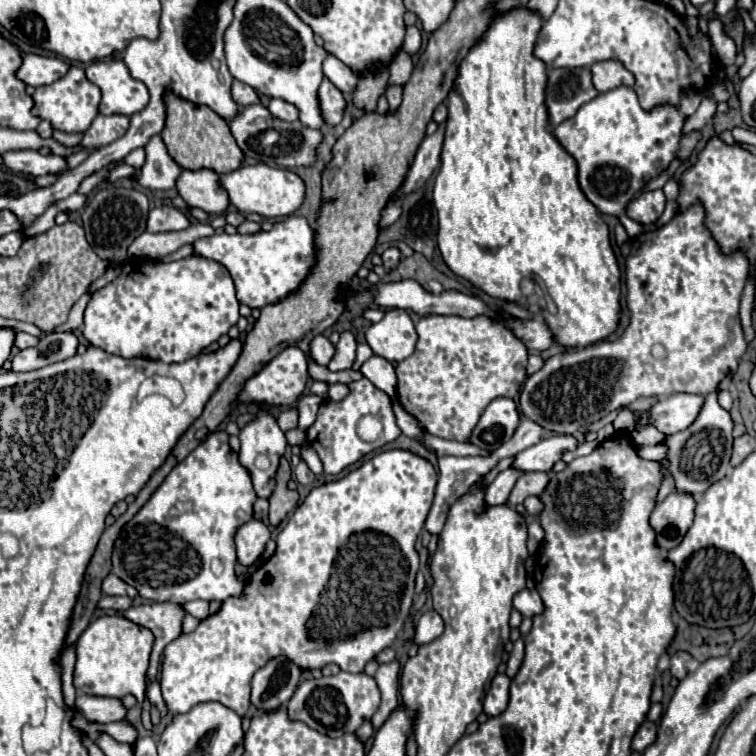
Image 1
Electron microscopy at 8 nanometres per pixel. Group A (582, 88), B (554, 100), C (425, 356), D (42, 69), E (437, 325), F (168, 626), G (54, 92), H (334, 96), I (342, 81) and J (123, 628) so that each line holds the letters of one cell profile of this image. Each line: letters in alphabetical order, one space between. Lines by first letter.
A B
C E
D
F
G
H
I
J

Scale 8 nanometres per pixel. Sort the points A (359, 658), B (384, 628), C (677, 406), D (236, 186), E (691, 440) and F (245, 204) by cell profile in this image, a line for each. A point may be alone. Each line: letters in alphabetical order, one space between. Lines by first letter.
A B
C
D F
E

